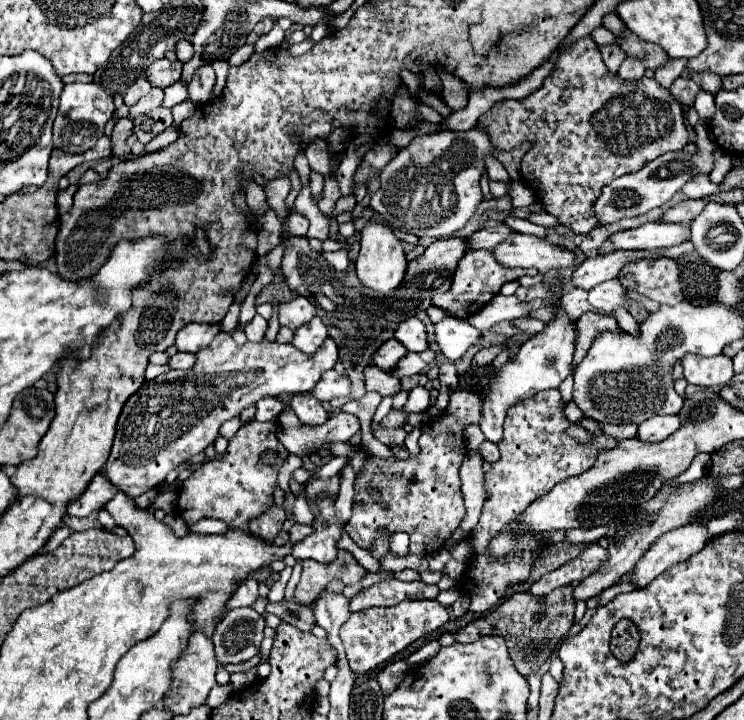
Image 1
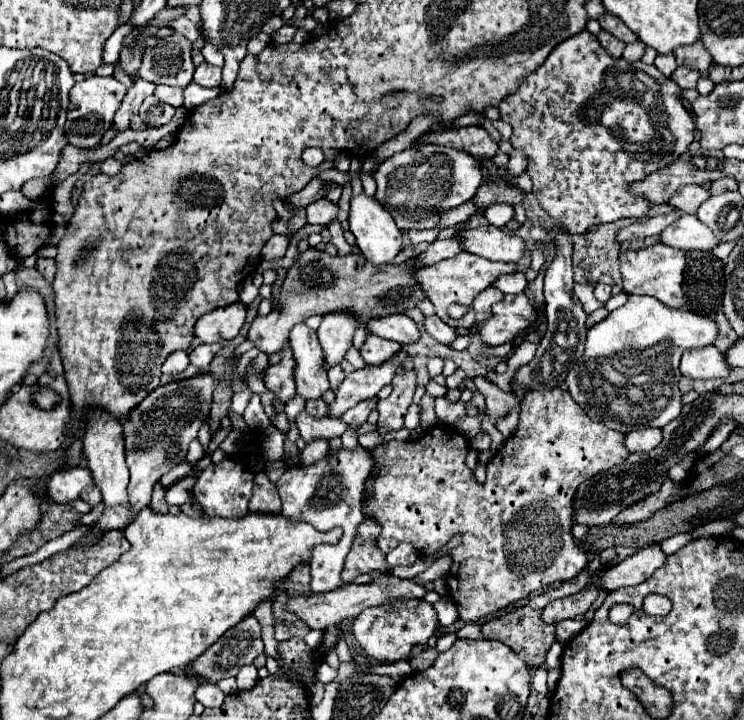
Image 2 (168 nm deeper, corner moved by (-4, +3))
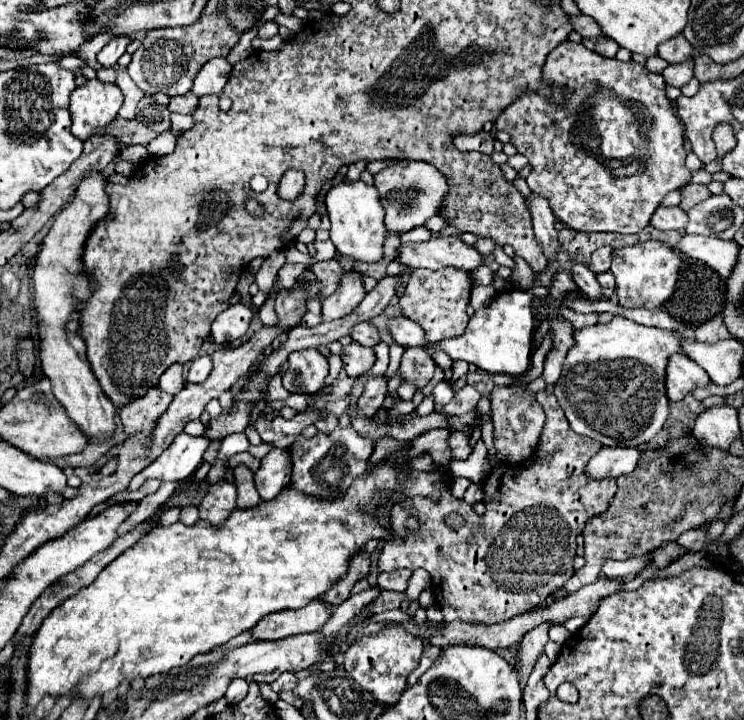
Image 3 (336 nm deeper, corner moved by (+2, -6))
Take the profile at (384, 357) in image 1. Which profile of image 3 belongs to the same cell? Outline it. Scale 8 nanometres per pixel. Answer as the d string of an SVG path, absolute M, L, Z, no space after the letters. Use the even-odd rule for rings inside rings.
M351 342L349 346L343 346L339 356L343 360L343 370L347 372L347 376L363 376L375 364L373 348L365 348L357 342Z

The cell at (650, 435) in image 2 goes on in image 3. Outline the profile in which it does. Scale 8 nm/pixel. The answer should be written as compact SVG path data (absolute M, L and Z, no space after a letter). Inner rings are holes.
M601 448L587 464L585 476L591 480L603 480L603 478L619 478L621 474L629 474L635 470L639 462L637 450L629 448Z

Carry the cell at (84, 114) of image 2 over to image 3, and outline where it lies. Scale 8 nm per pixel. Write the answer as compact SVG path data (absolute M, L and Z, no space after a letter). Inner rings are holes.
M87 80L71 94L71 118L73 134L83 142L99 126L107 126L123 104L123 92L115 84L103 84L101 80Z

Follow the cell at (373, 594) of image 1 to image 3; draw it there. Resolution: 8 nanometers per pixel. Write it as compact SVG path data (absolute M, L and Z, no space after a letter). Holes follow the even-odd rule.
M311 602L301 610L287 610L285 614L271 614L253 626L251 640L281 640L301 632L315 632L327 620L331 612L323 602Z

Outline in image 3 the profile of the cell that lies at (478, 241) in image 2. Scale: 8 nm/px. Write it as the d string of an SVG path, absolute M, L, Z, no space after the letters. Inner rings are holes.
M433 236L431 240L421 244L401 244L397 250L397 260L407 268L457 268L463 272L471 272L481 266L483 256L473 246L465 246L457 236Z

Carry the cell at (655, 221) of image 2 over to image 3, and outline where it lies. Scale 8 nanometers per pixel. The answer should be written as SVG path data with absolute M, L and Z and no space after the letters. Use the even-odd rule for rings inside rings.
M603 246L599 250L595 250L591 254L591 262L589 262L589 270L599 274L599 272L607 272L609 270L609 264L611 264L611 250L609 246Z

